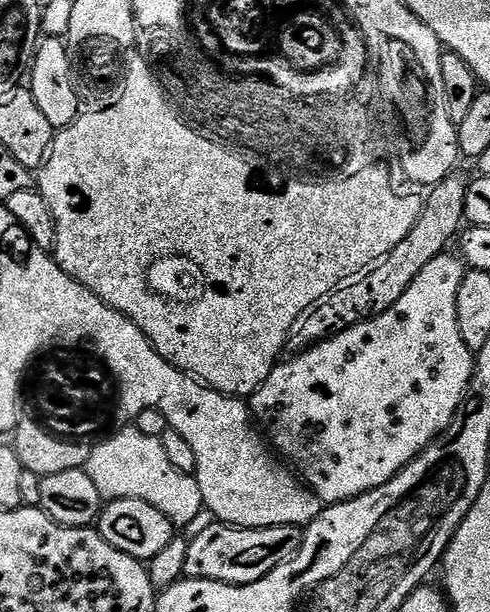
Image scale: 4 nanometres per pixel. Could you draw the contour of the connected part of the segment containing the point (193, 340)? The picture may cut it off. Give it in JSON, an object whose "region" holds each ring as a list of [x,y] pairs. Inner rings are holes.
{"region":[[[137,60],[130,68],[127,90],[119,106],[103,110],[102,113],[79,114],[75,123],[59,128],[55,132],[48,157],[38,171],[40,196],[47,201],[56,222],[54,258],[58,266],[70,277],[89,287],[106,305],[130,317],[130,321],[134,321],[134,325],[138,325],[138,329],[142,329],[142,333],[152,342],[153,349],[166,361],[173,363],[179,371],[221,391],[223,395],[237,397],[252,396],[264,384],[266,377],[270,377],[281,358],[280,350],[285,350],[298,317],[307,315],[318,300],[363,276],[391,251],[398,249],[399,243],[406,241],[410,229],[414,229],[418,221],[416,211],[424,211],[424,203],[416,203],[416,199],[396,199],[396,195],[388,191],[388,179],[384,179],[384,171],[368,171],[360,175],[360,179],[352,179],[352,183],[340,183],[340,187],[292,186],[285,194],[271,195],[249,191],[249,186],[246,185],[248,175],[244,163],[224,155],[224,151],[216,151],[216,147],[211,147],[203,139],[197,139],[196,135],[188,135],[188,131],[169,115],[155,83],[152,83],[151,75],[148,75],[144,63]],[[164,255],[188,255],[188,259],[192,259],[192,263],[188,263],[188,271],[196,271],[196,267],[200,267],[202,279],[208,279],[208,291],[204,291],[204,299],[200,299],[196,307],[164,307],[164,299],[156,295],[156,271],[148,271],[148,267],[152,267],[152,263],[160,263]]]}

